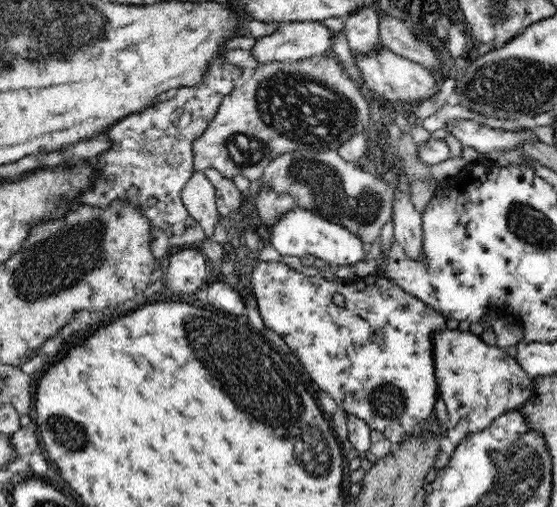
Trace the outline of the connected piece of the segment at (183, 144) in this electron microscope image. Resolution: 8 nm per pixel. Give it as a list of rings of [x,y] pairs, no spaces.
[[[217,62],[208,68],[208,73],[203,76],[202,82],[193,87],[180,87],[165,100],[158,100],[151,107],[146,107],[140,112],[130,116],[125,116],[106,129],[102,136],[109,138],[112,145],[108,150],[97,154],[96,160],[92,162],[98,168],[94,188],[88,192],[78,195],[79,204],[90,204],[90,206],[109,207],[109,204],[116,199],[120,201],[130,201],[140,207],[142,214],[150,221],[150,226],[162,228],[168,236],[169,247],[182,247],[185,244],[194,244],[205,239],[205,231],[202,225],[190,216],[181,199],[181,190],[188,179],[194,173],[193,170],[193,142],[209,125],[209,122],[217,115],[218,107],[222,99],[233,91],[234,81],[243,73],[243,69],[238,65],[229,62]]]

